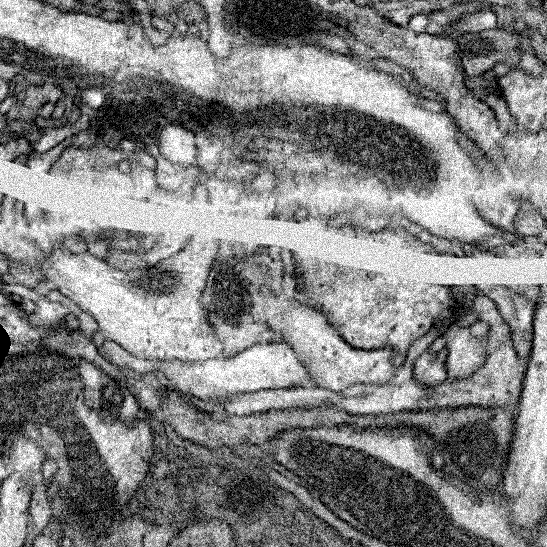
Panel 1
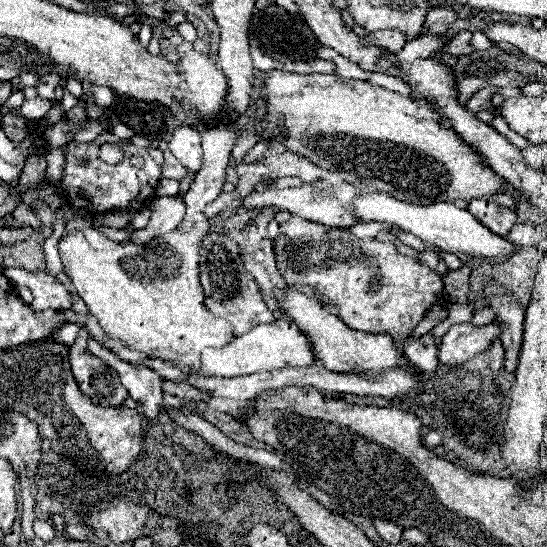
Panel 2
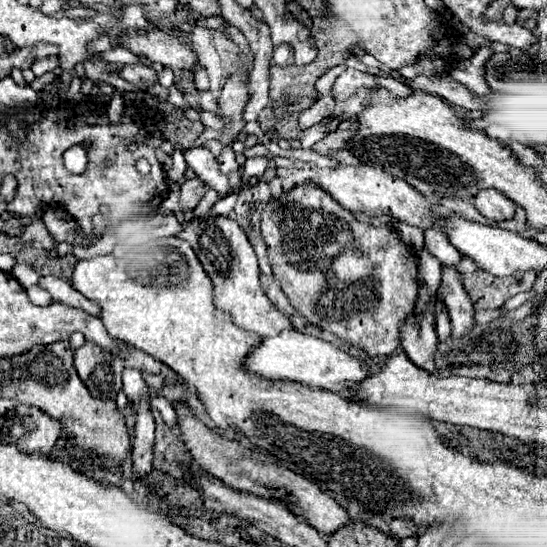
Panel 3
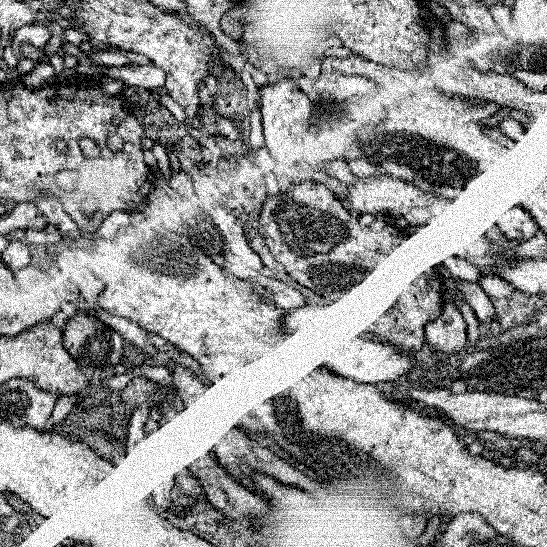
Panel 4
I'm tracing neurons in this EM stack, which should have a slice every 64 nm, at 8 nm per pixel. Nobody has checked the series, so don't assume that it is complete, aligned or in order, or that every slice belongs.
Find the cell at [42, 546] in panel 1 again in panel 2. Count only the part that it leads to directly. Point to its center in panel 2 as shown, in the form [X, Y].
[43, 530]

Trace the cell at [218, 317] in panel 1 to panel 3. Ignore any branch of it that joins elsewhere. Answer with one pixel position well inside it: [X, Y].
[226, 254]

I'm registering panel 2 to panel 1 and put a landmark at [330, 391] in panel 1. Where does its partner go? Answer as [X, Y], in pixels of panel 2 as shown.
[323, 368]

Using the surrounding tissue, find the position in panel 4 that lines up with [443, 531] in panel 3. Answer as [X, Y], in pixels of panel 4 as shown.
[456, 537]

